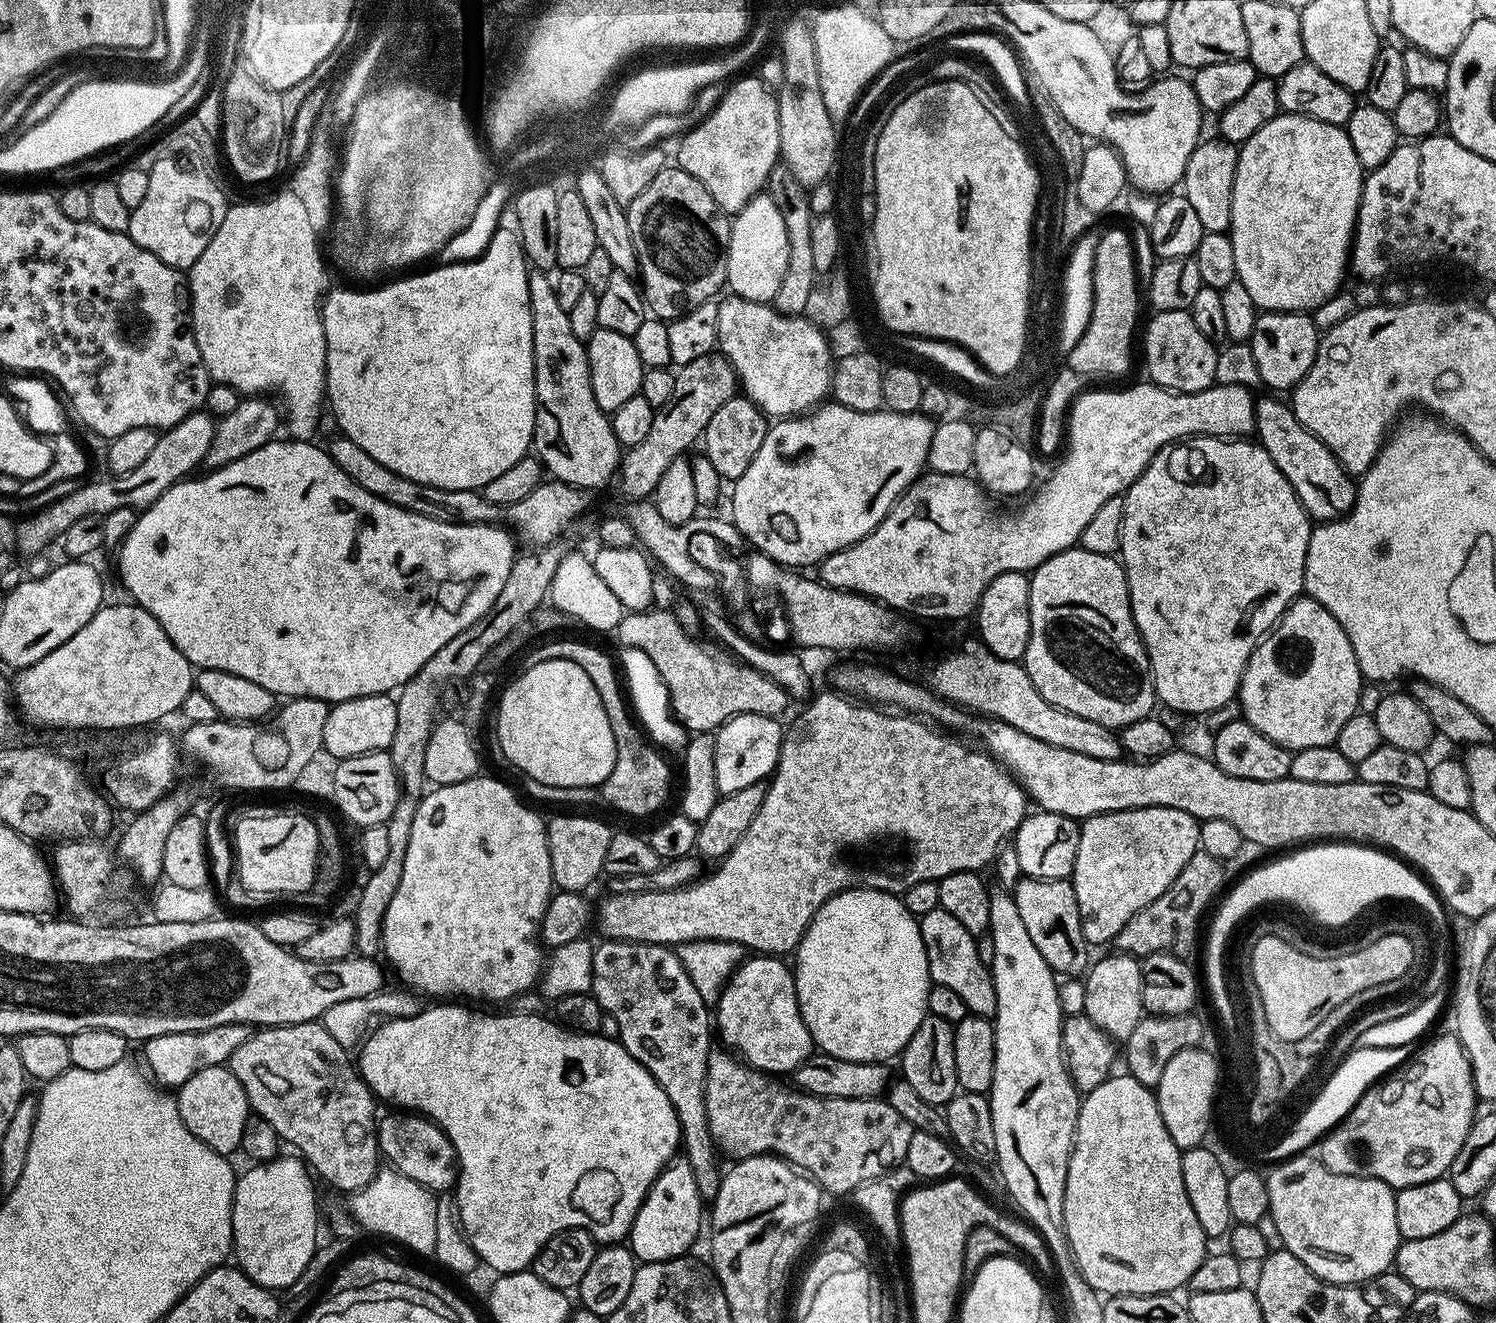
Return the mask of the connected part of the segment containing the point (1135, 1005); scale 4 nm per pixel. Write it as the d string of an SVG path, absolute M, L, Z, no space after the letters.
M1131 954L1115 955L1104 956L1087 969L1082 980L1085 988L1083 1015L1088 1016L1090 1022L1111 1036L1113 1041L1123 1042L1130 1038L1130 1034L1134 1034L1134 1026L1138 1026L1138 1022L1146 1015L1142 1002L1144 973L1137 957Z

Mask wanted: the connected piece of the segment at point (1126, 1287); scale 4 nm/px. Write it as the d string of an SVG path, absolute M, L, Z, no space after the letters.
M1113 1074L1101 1082L1097 1088L1092 1089L1083 1097L1078 1122L1076 1123L1076 1138L1072 1141L1072 1157L1068 1163L1066 1174L1066 1198L1064 1199L1064 1221L1066 1222L1066 1234L1068 1244L1072 1247L1072 1258L1079 1268L1082 1278L1090 1282L1093 1293L1104 1292L1109 1296L1163 1296L1175 1293L1175 1288L1183 1289L1187 1285L1190 1274L1202 1266L1205 1256L1209 1255L1210 1239L1203 1228L1194 1209L1190 1204L1190 1198L1184 1189L1182 1162L1180 1161L1182 1150L1170 1138L1170 1130L1166 1130L1166 1122L1162 1122L1160 1107L1156 1101L1153 1089L1147 1088L1142 1082L1127 1074Z

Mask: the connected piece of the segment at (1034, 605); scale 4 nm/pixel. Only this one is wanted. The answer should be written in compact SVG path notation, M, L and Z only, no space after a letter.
M1079 546L1068 548L1064 552L1054 554L1046 562L1042 562L1037 568L1032 569L1028 585L1030 586L1030 638L1022 663L1024 669L1028 671L1030 682L1038 690L1038 694L1042 694L1042 698L1046 698L1046 702L1050 702L1070 714L1078 714L1078 718L1090 718L1090 722L1098 722L1113 730L1122 729L1130 722L1138 722L1153 715L1158 704L1156 687L1152 681L1152 667L1148 661L1148 652L1144 648L1144 643L1140 641L1140 632L1132 617L1128 575L1124 573L1123 563L1116 556L1094 554Z

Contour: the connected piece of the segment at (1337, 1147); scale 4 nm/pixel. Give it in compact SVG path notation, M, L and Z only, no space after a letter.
M1455 1035L1440 1036L1437 1040L1432 1038L1427 1043L1428 1052L1424 1052L1424 1056L1420 1056L1412 1068L1404 1068L1400 1076L1392 1076L1384 1088L1368 1092L1368 1096L1364 1096L1364 1104L1352 1112L1352 1120L1348 1120L1348 1124L1344 1124L1344 1128L1340 1128L1340 1132L1336 1132L1336 1136L1324 1144L1324 1160L1336 1168L1336 1174L1369 1176L1399 1190L1441 1179L1449 1171L1478 1116L1472 1062Z

